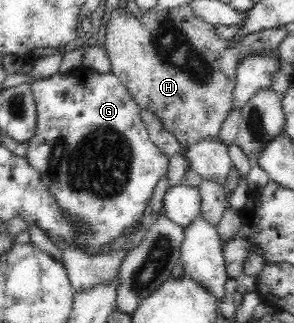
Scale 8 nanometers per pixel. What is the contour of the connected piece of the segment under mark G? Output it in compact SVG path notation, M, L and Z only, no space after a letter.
M80 66L75 68L70 76L58 76L58 73L56 73L54 76L49 76L45 79L35 79L30 85L38 114L36 134L27 142L28 162L33 169L36 169L40 173L41 183L52 193L54 200L60 205L65 216L73 221L73 226L77 229L77 245L85 252L94 254L95 249L102 248L103 245L118 238L124 230L130 228L132 225L139 224L140 218L144 214L144 208L146 208L146 200L150 198L150 194L152 194L158 178L163 174L167 174L168 160L170 158L160 152L158 147L150 141L144 122L142 122L142 118L140 117L139 106L134 102L130 91L111 72L96 72L90 67Z

